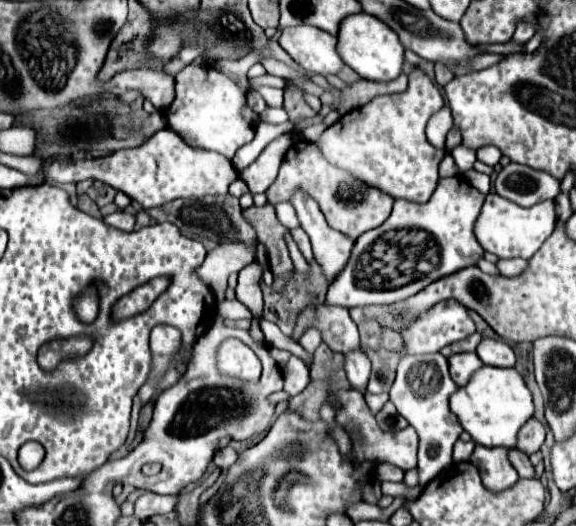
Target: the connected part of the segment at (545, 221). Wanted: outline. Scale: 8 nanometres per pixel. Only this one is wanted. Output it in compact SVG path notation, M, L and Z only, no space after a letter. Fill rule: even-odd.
M489 193L475 221L473 233L479 245L489 253L499 255L499 259L513 259L513 257L531 259L537 253L537 249L545 243L545 239L553 233L555 223L557 215L553 201L541 201L529 209L523 209L497 193Z

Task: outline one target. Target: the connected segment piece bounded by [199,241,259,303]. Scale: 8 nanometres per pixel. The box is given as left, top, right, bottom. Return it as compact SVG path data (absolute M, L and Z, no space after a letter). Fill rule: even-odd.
M255 241L253 245L247 245L247 243L221 243L217 245L215 249L211 249L207 253L207 259L203 261L203 265L199 267L199 275L201 279L211 287L211 291L215 295L216 302L220 303L225 299L225 281L231 273L239 273L245 265L253 263L255 259L255 253L257 253L257 245L259 241Z

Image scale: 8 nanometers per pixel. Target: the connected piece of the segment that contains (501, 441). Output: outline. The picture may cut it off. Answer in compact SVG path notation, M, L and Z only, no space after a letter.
M499 367L477 369L469 383L449 397L449 407L473 441L485 447L515 447L517 431L533 417L533 399L523 377L515 369Z

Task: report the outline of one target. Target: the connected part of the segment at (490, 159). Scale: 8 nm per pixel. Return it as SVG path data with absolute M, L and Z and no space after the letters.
M487 145L487 147L481 147L477 149L477 159L487 163L487 165L497 165L499 159L501 159L501 151L493 145Z

